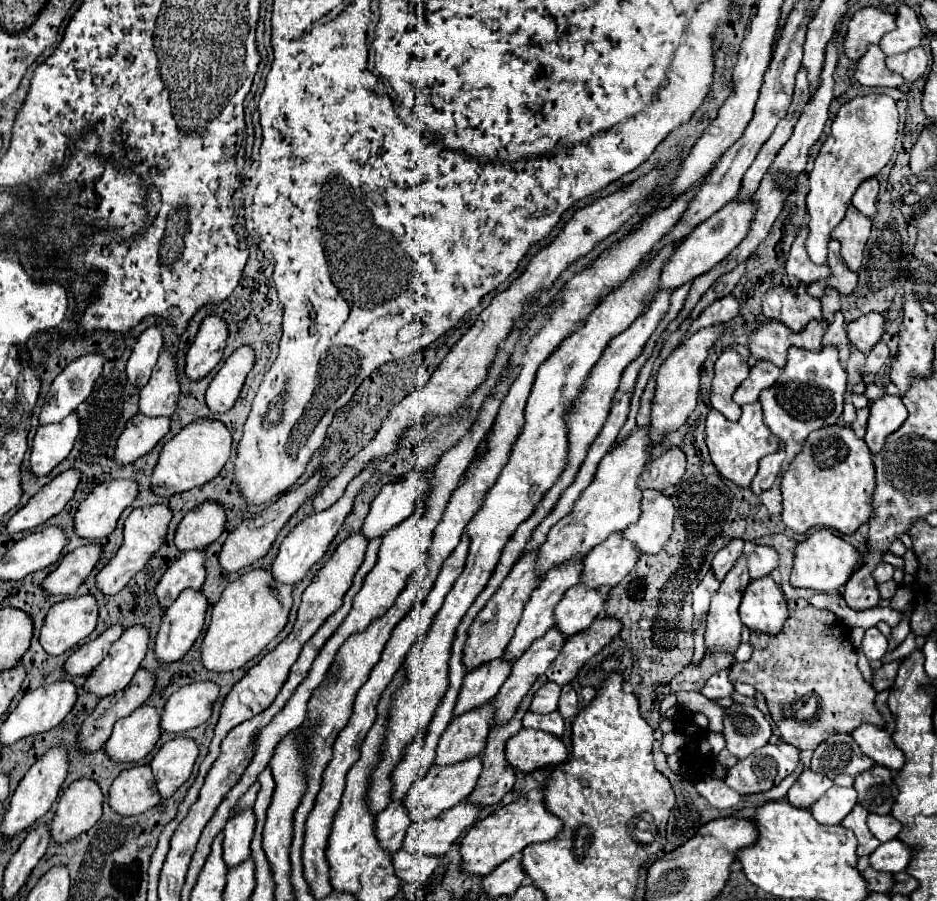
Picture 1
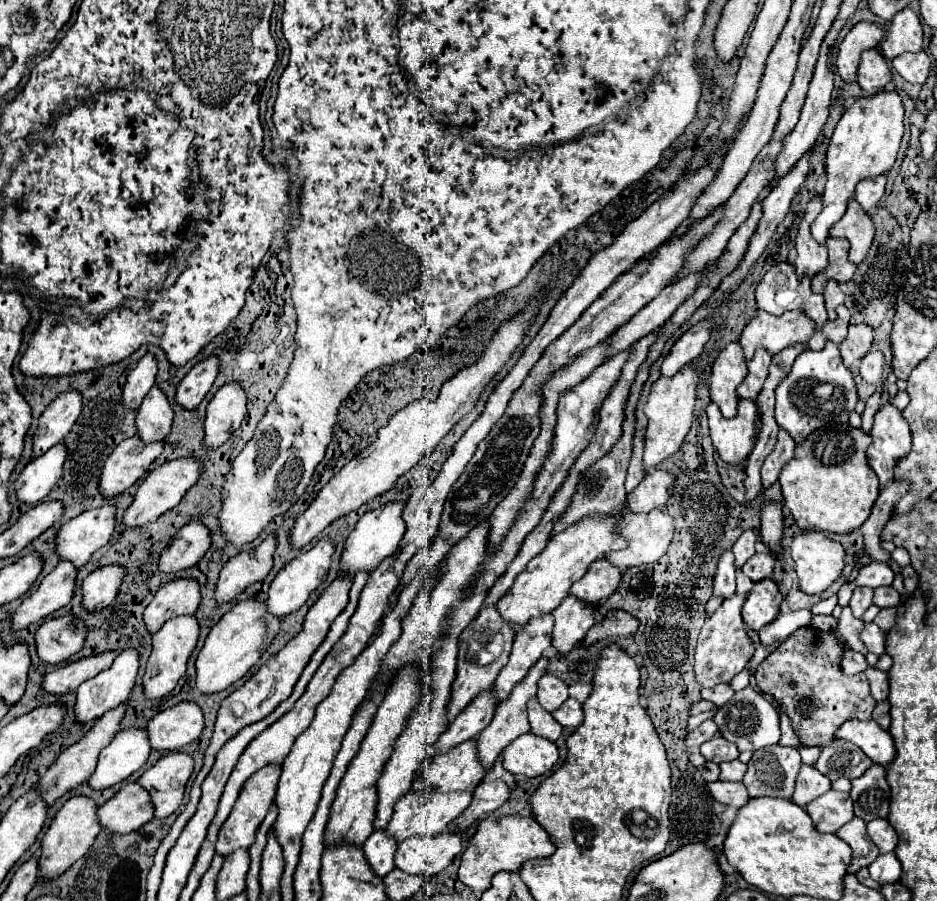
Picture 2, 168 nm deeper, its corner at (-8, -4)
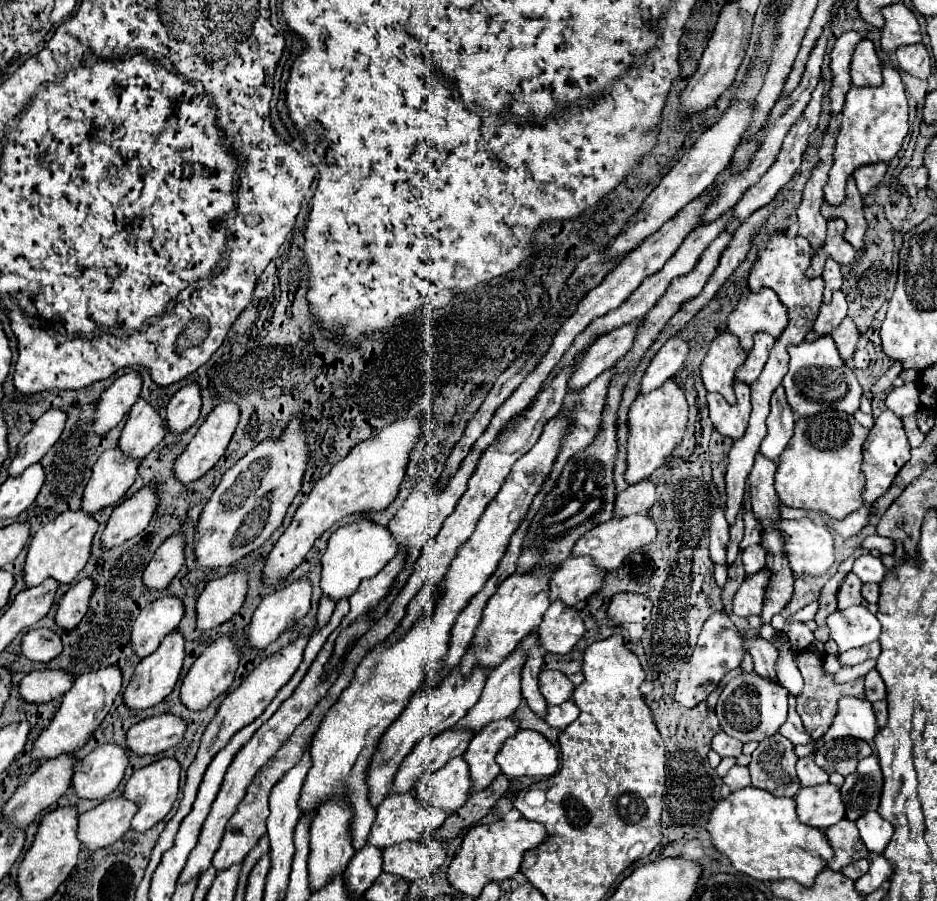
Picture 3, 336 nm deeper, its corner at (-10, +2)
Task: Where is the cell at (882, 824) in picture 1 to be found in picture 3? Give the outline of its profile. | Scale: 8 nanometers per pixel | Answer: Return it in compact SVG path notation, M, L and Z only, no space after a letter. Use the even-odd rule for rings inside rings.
M869 811L869 813L861 815L855 821L855 825L861 833L861 841L875 855L879 855L887 847L891 835L893 835L893 825L889 821L885 821L883 817L879 817L877 811Z

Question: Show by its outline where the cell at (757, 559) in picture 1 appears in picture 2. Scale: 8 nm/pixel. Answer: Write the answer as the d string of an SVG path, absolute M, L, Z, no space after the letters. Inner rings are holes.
M755 553L743 567L741 567L741 571L753 581L753 583L757 583L757 581L761 581L761 579L767 579L767 577L771 577L771 571L773 571L773 567L775 567L775 557L771 555L771 553Z

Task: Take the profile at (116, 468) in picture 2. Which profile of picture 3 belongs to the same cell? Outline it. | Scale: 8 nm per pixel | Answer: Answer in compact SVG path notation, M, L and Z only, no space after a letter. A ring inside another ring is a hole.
M109 449L109 451L105 451L105 453L97 459L97 463L93 465L93 469L91 469L91 479L87 481L85 491L83 491L81 511L83 511L83 513L89 513L89 515L95 515L99 509L117 503L117 501L127 493L127 489L133 485L135 475L137 475L137 467L139 467L139 461L133 461L133 459L125 457L119 449Z

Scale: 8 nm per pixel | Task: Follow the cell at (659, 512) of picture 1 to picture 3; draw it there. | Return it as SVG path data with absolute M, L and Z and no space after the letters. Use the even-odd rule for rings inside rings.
M639 513L639 515L629 515L629 517L623 517L623 519L609 519L601 525L597 525L595 529L591 529L589 533L585 533L571 557L579 557L579 555L589 555L593 559L593 563L599 567L599 569L605 569L605 571L613 571L613 569L619 569L621 567L621 561L633 551L633 549L639 549L643 545L649 545L653 543L657 537L657 525L649 519L647 513Z

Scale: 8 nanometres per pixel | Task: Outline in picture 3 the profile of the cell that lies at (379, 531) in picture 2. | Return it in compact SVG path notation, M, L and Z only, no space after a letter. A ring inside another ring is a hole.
M367 519L339 527L335 533L331 533L331 537L327 541L327 549L321 557L321 591L323 591L323 595L333 601L349 599L357 591L359 583L363 579L371 579L373 575L377 575L397 555L397 551L399 551L399 547L393 541L387 527L375 525Z

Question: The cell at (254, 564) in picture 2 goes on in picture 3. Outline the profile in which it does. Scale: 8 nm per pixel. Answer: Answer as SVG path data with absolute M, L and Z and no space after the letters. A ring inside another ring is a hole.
M237 571L207 583L197 599L197 629L209 631L237 615L247 595L247 573Z

